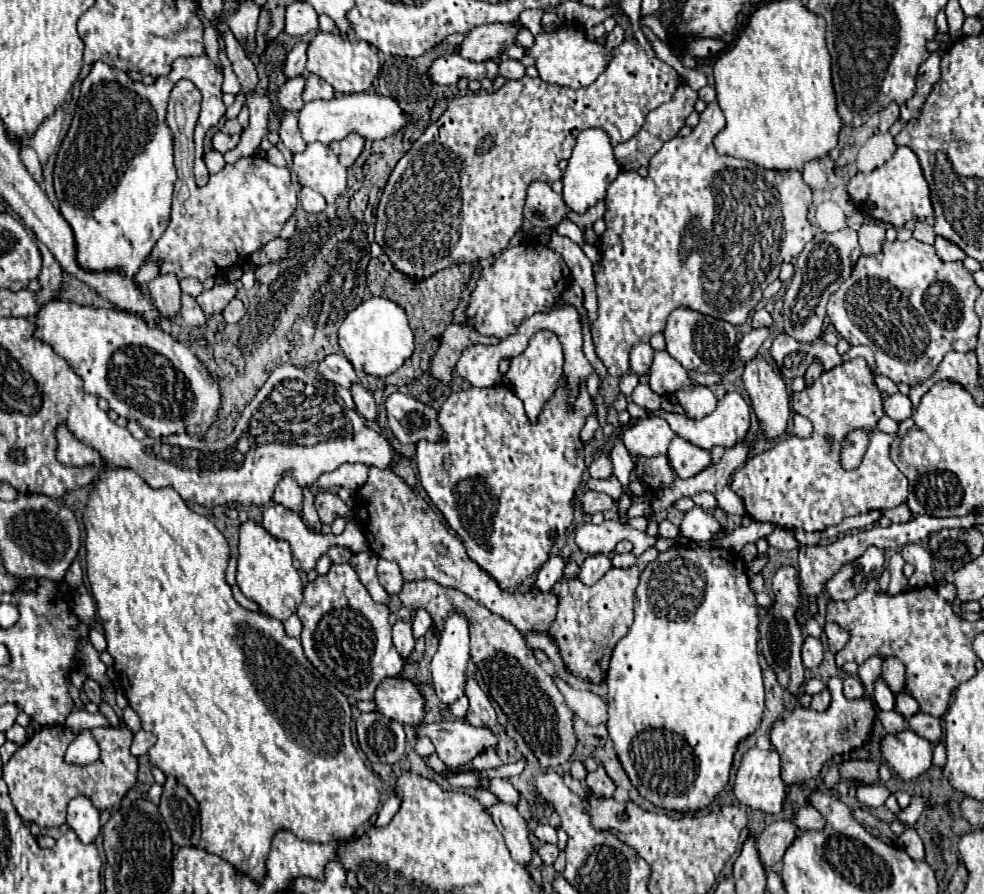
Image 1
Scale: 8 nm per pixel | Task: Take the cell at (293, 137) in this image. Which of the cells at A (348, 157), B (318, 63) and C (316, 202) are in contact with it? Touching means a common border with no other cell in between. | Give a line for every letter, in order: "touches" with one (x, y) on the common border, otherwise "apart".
A: apart
B: apart
C: apart

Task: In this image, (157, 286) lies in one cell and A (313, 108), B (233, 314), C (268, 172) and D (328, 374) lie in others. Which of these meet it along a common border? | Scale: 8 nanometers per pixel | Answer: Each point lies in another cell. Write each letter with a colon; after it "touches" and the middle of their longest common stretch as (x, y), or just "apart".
A: apart
B: apart
C: touches (172, 273)
D: apart

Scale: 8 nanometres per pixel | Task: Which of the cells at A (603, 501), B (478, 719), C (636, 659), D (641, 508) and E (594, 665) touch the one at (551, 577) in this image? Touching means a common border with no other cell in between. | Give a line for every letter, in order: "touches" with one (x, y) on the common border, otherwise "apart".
A: apart
B: apart
C: apart
D: apart
E: touches (556, 582)

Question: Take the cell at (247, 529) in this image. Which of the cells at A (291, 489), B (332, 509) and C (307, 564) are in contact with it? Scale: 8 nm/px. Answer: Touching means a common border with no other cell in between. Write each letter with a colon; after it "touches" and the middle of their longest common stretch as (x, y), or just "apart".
A: apart
B: apart
C: touches (284, 541)

